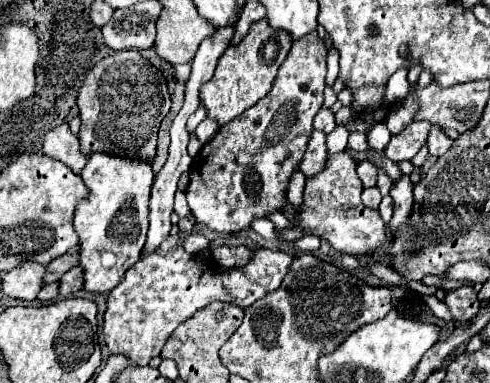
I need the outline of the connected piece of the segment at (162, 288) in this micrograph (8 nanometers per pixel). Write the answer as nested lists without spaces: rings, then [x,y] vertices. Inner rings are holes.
[[[168,237],[160,243],[160,249],[156,249],[150,255],[140,255],[138,263],[130,267],[124,275],[124,279],[108,293],[108,309],[104,313],[104,341],[110,349],[110,353],[124,353],[132,359],[134,365],[148,365],[148,361],[156,355],[160,355],[166,339],[174,333],[174,329],[190,319],[198,309],[206,307],[212,301],[228,301],[236,303],[240,307],[250,307],[254,301],[262,299],[270,291],[276,291],[280,287],[280,281],[284,281],[288,273],[288,265],[292,265],[294,255],[286,251],[272,251],[272,249],[258,249],[254,251],[254,259],[244,269],[222,269],[208,263],[198,263],[196,255],[190,255],[182,247],[182,239]]]

